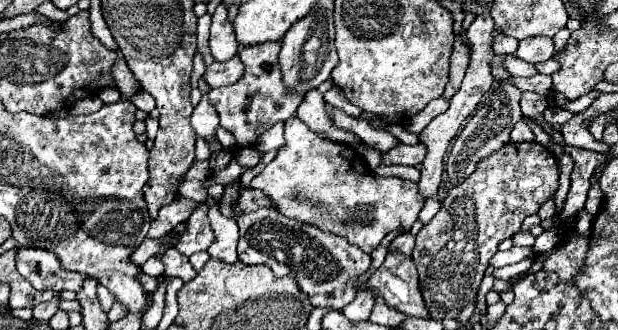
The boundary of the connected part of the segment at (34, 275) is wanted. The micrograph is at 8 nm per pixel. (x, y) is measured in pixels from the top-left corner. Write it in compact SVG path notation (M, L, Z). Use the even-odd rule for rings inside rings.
M22 246L16 252L16 268L18 272L36 288L36 290L52 290L56 294L64 290L80 290L84 276L78 272L64 270L58 256L44 250Z

